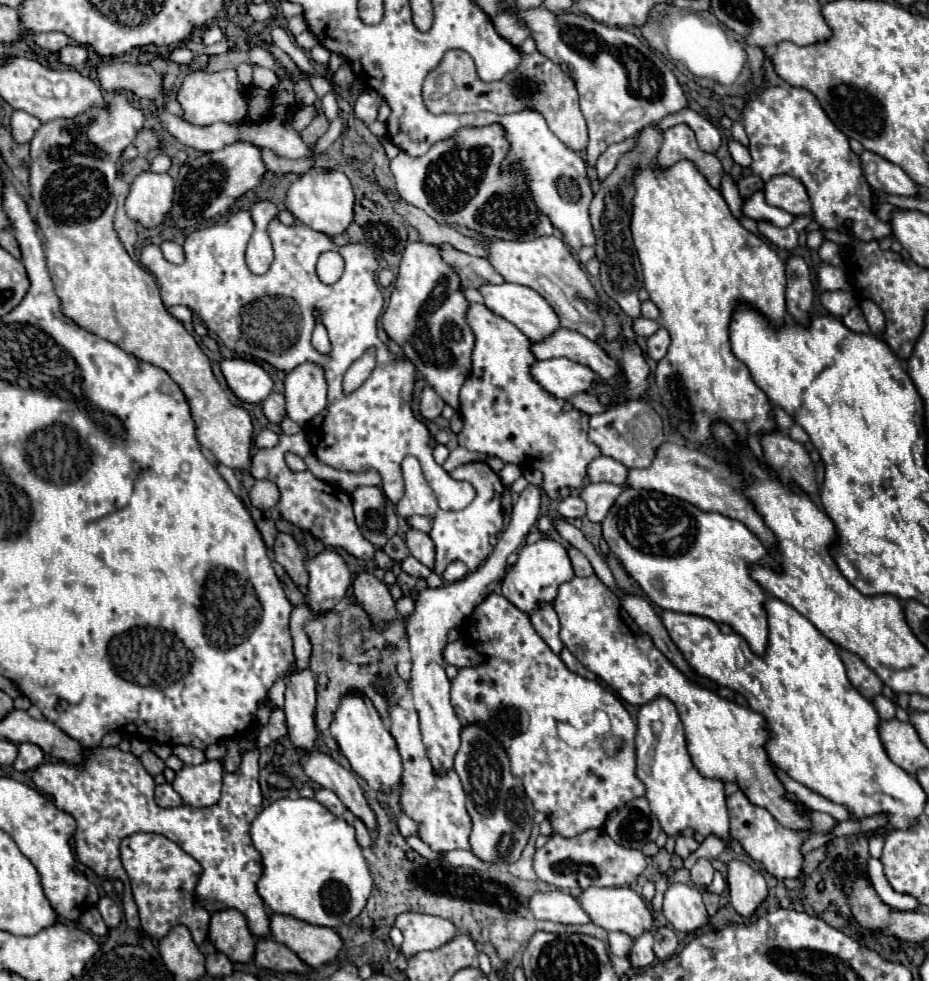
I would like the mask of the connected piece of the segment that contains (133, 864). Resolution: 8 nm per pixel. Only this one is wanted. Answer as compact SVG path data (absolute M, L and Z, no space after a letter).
M132 834L122 840L120 854L138 904L140 928L150 938L162 940L172 928L186 926L196 946L200 946L206 940L210 926L210 912L196 904L196 884L202 876L202 866L180 846L160 834Z

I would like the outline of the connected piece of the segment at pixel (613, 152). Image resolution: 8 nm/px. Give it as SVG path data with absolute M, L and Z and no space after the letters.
M632 136L632 138L624 140L624 142L620 142L620 144L610 146L610 148L598 158L598 162L596 162L596 170L598 170L598 178L600 178L600 180L604 180L604 178L610 174L610 170L616 166L618 156L624 154L626 150L630 150L630 148L634 146L634 142L636 142L636 136Z

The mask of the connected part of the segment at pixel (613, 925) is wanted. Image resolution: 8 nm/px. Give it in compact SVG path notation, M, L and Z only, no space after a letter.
M590 886L588 890L582 892L582 896L578 900L580 900L582 908L590 914L592 922L596 926L602 926L608 932L610 930L622 930L622 932L630 934L636 940L642 932L652 930L652 926L654 926L652 910L644 902L644 898L628 886L622 886L622 888L596 888L596 886Z

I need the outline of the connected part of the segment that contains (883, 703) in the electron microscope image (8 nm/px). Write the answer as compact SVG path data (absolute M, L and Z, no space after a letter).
M878 694L878 698L874 698L872 704L874 704L874 708L878 710L878 714L880 714L882 720L892 720L892 718L894 718L896 706L894 706L892 700L888 700L888 698L884 698L882 694Z

